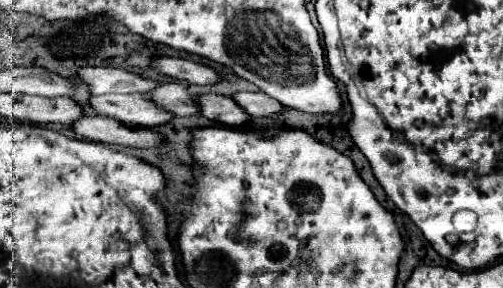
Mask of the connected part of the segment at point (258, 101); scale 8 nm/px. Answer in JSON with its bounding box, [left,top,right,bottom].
[232,92,284,116]

